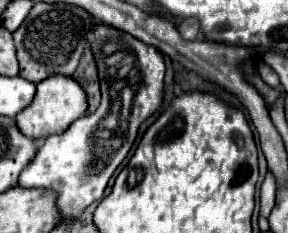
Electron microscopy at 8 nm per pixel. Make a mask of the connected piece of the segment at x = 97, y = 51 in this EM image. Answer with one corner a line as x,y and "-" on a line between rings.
96,25
94,27
94,39
92,39
92,53
94,53
98,73
100,73
100,87
102,87
100,107
96,109
96,113
76,119
64,133
46,137
40,143
34,161
22,171
22,175
18,179
20,187
48,187
48,189
54,189
58,193
58,207
60,207
64,217
78,217
82,213
82,209
86,209
90,203
102,199
104,189
106,189
112,173
116,171
116,167
126,159
128,151
132,149
132,143
138,137
140,125
152,113
156,113
162,107
162,101
164,101
164,73
166,73
166,67
164,67
162,53
156,47
146,45
146,43
134,39
132,35
128,35
124,31
118,31
114,27

